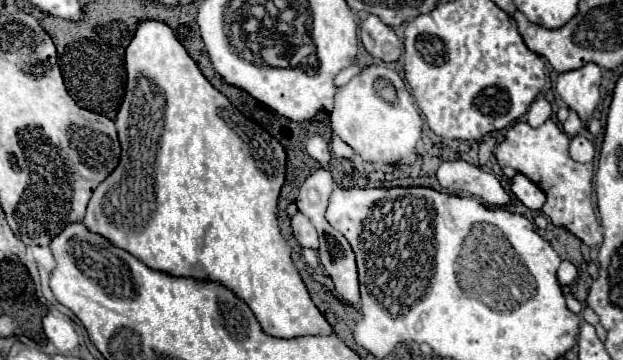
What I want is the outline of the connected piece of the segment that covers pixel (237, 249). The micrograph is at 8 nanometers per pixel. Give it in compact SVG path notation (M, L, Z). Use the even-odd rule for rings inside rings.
M140 21L140 25L134 31L130 45L126 47L124 67L126 67L124 97L122 97L122 103L120 103L118 113L114 117L120 147L122 147L120 161L118 161L116 169L94 189L82 223L90 231L104 235L116 247L126 249L128 253L132 253L134 257L138 257L142 263L146 263L152 269L166 271L170 275L176 275L176 277L220 281L222 285L232 289L240 299L244 299L250 305L250 309L254 311L256 319L260 321L264 333L268 333L272 337L290 339L290 337L300 337L300 335L328 335L328 333L332 333L332 327L328 325L324 315L312 303L312 299L306 291L306 285L302 283L298 269L290 257L290 247L288 247L286 239L280 235L280 227L278 227L278 219L276 219L276 213L278 213L276 207L278 207L278 195L280 195L280 189L284 185L284 175L286 175L286 149L282 147L282 143L276 137L272 137L266 129L262 129L258 123L248 121L218 89L212 87L212 83L200 73L196 61L188 55L188 51L184 49L184 45L176 37L176 33L168 25L164 25L162 21Z

